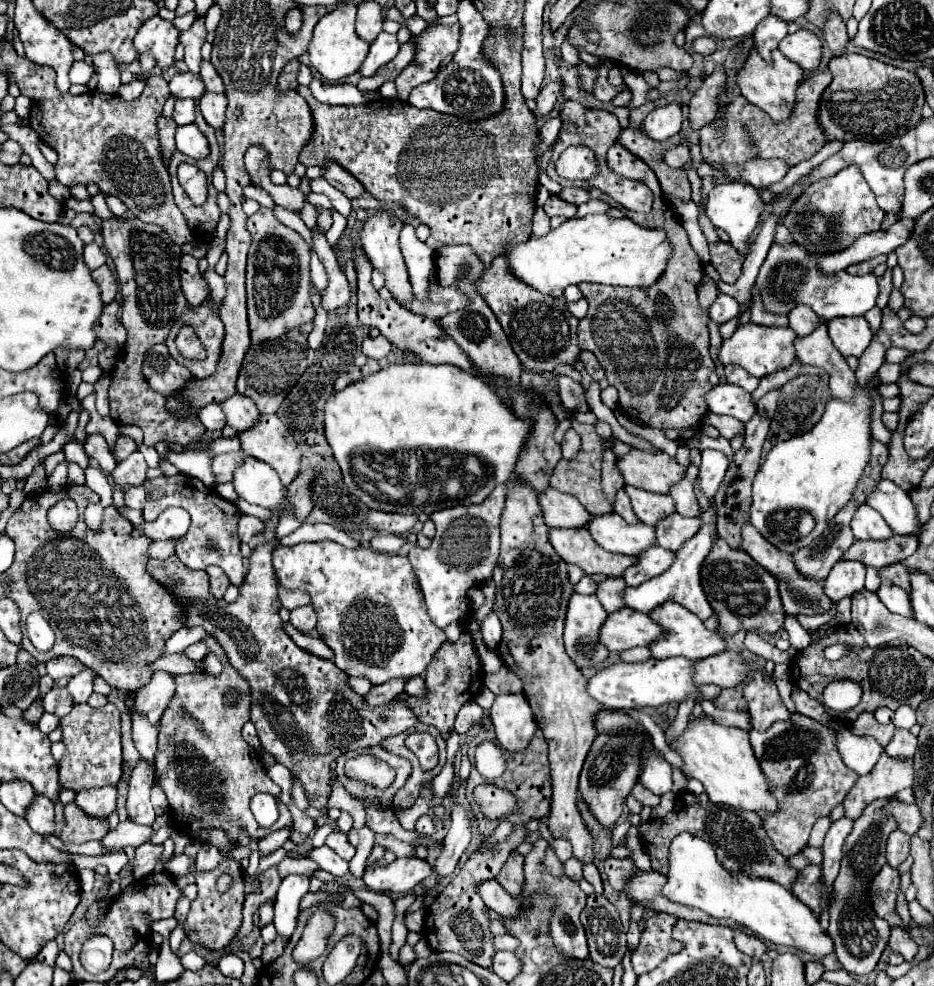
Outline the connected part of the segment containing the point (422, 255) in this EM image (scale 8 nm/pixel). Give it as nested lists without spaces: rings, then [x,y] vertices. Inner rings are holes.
[[[405,223],[401,229],[401,251],[409,269],[413,293],[419,299],[427,297],[427,285],[429,285],[429,273],[433,271],[433,251],[417,239],[415,227],[411,223]]]

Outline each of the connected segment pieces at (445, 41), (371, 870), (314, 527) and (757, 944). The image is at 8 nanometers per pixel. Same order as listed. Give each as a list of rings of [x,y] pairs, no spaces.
[[[427,27],[423,33],[413,35],[415,61],[409,63],[395,79],[399,97],[407,101],[413,87],[431,81],[445,57],[451,57],[459,45],[459,27]]]
[[[399,857],[389,865],[367,867],[365,885],[371,891],[409,893],[415,885],[433,873],[431,865],[417,857]]]
[[[303,522],[301,527],[296,531],[293,531],[291,535],[283,537],[281,543],[283,545],[295,545],[295,543],[303,542],[319,542],[323,539],[333,539],[337,543],[341,543],[343,547],[349,547],[349,549],[357,549],[361,547],[355,539],[351,539],[347,533],[331,527],[331,525],[323,525],[323,523],[310,524]]]
[[[735,931],[735,945],[741,953],[749,955],[755,961],[761,961],[761,955],[765,953],[765,943],[759,937],[749,937],[743,931]]]

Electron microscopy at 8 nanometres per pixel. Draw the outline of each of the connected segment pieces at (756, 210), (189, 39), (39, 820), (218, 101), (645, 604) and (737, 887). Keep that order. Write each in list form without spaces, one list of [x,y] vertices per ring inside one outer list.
[[[729,181],[729,183],[715,185],[711,189],[711,193],[707,195],[707,215],[709,215],[709,219],[713,221],[713,225],[717,229],[723,229],[729,235],[731,245],[739,251],[739,255],[747,253],[749,237],[751,237],[753,229],[757,227],[757,221],[759,221],[763,211],[765,211],[765,203],[761,201],[759,191],[753,189],[751,185]]]
[[[197,17],[195,23],[191,25],[189,31],[181,33],[179,41],[185,47],[185,63],[189,67],[191,73],[199,73],[199,65],[201,65],[201,47],[205,43],[205,25],[203,25],[203,17]]]
[[[37,795],[33,805],[29,807],[29,813],[27,813],[27,823],[31,825],[31,829],[39,835],[53,835],[55,833],[55,811],[53,811],[53,803],[43,797],[43,795]]]
[[[205,93],[199,101],[199,109],[213,129],[223,129],[227,111],[227,97],[223,93]]]
[[[703,525],[699,529],[699,533],[693,539],[689,539],[681,551],[677,551],[677,561],[671,565],[669,571],[665,571],[661,577],[641,583],[639,587],[627,587],[625,589],[627,607],[641,611],[641,613],[651,613],[653,609],[661,607],[663,603],[675,601],[675,603],[683,605],[685,609],[689,609],[691,613],[695,613],[701,621],[707,621],[711,617],[713,609],[711,609],[711,605],[705,597],[703,585],[701,585],[701,565],[703,565],[705,557],[709,555],[709,549],[713,545],[713,535],[715,535],[715,525]]]
[[[681,833],[671,843],[669,875],[663,895],[675,903],[697,907],[713,917],[733,919],[777,947],[791,947],[809,953],[819,961],[833,953],[833,939],[821,929],[817,915],[813,915],[813,911],[789,889],[769,879],[751,879],[743,873],[729,873],[717,861],[713,847],[691,833]]]

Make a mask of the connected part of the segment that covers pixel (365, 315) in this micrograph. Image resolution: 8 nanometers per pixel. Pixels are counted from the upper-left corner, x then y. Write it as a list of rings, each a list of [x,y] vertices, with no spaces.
[[[355,253],[353,255],[355,261],[355,269],[357,269],[357,315],[359,321],[367,327],[377,327],[381,331],[383,337],[387,337],[397,349],[401,351],[411,351],[419,357],[419,361],[423,363],[449,363],[449,365],[457,365],[469,373],[477,371],[473,369],[473,363],[469,361],[469,357],[465,357],[465,353],[461,351],[461,347],[441,329],[441,325],[437,325],[435,319],[427,319],[423,315],[415,315],[411,311],[407,311],[405,307],[401,307],[395,301],[383,301],[377,293],[377,289],[371,283],[371,263],[365,257],[365,253]]]

